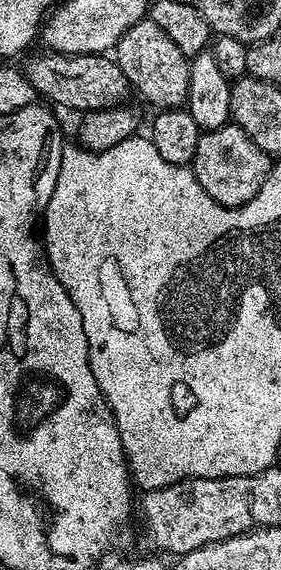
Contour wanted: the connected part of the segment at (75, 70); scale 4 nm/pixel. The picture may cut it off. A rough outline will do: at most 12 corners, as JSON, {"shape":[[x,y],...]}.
{"shape":[[109,55],[27,62],[24,75],[59,109],[121,105],[132,86]]}

